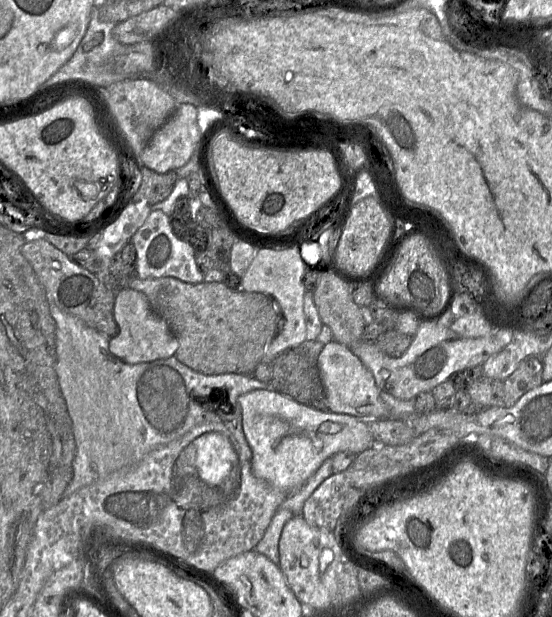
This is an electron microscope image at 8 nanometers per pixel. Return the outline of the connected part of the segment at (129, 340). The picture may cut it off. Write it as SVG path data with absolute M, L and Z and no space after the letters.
M131 288L117 290L115 294L113 317L118 333L109 339L110 352L127 364L147 363L170 358L178 349L178 341L168 323L155 313L147 297Z

